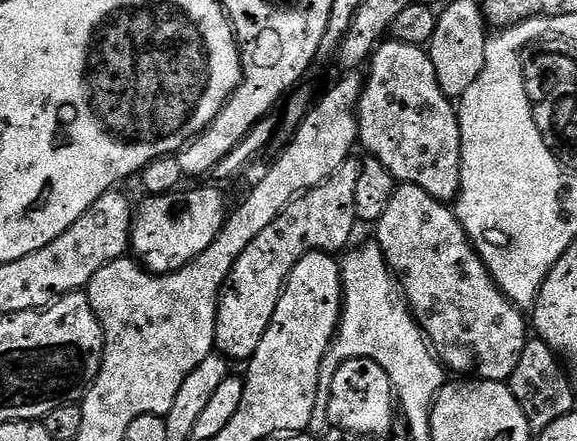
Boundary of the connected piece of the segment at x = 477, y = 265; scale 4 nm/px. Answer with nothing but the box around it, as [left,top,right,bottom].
[376,184,528,381]

